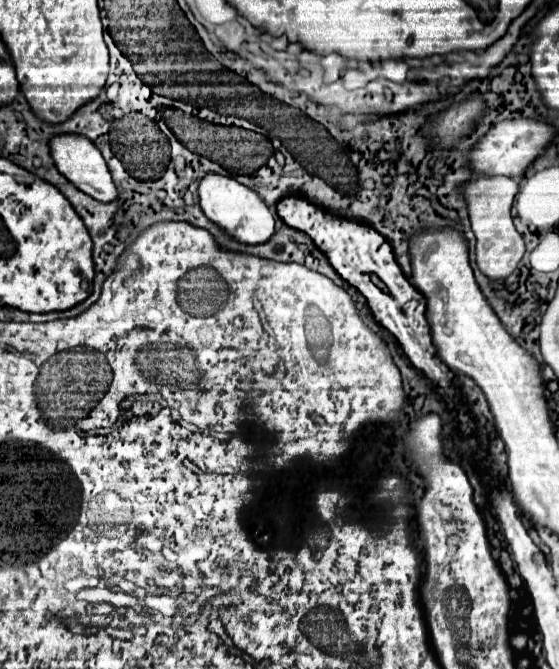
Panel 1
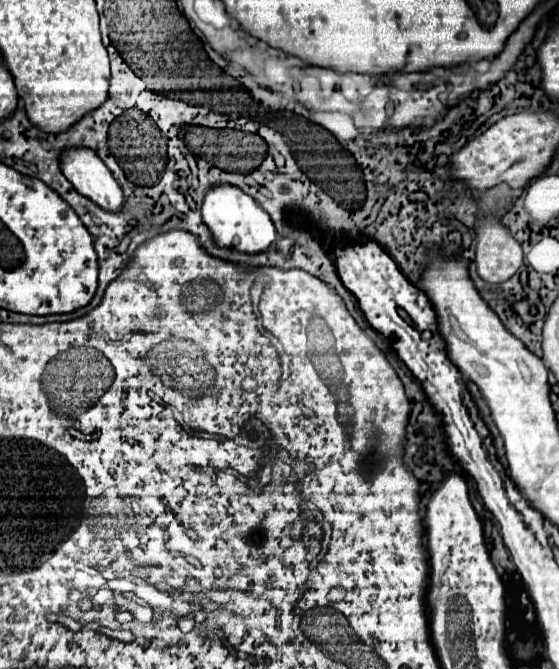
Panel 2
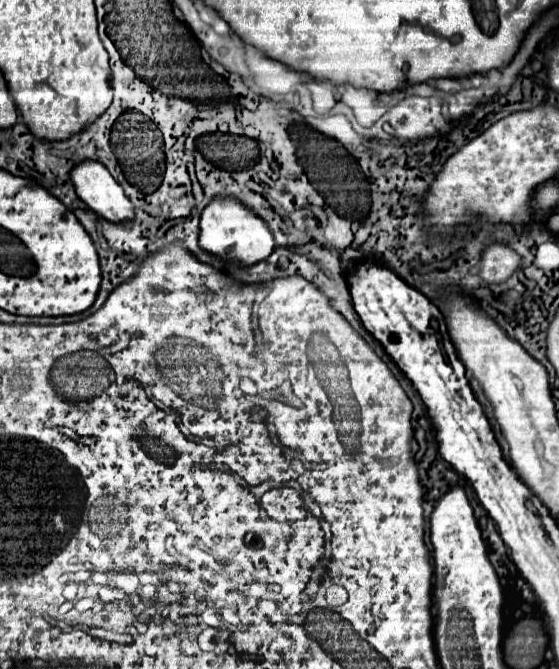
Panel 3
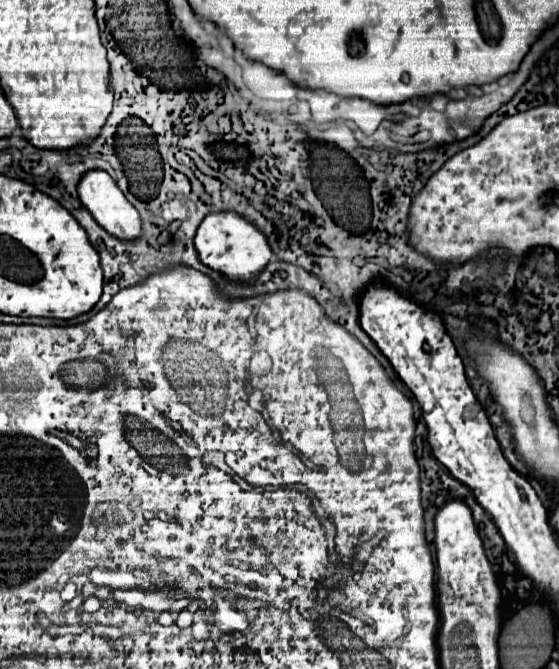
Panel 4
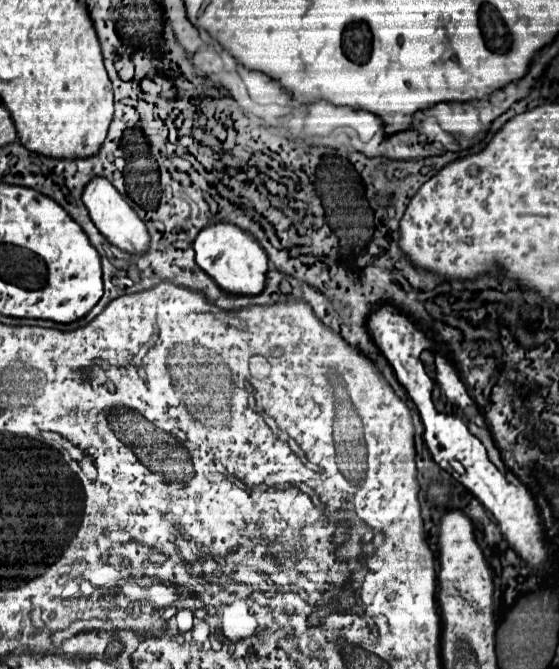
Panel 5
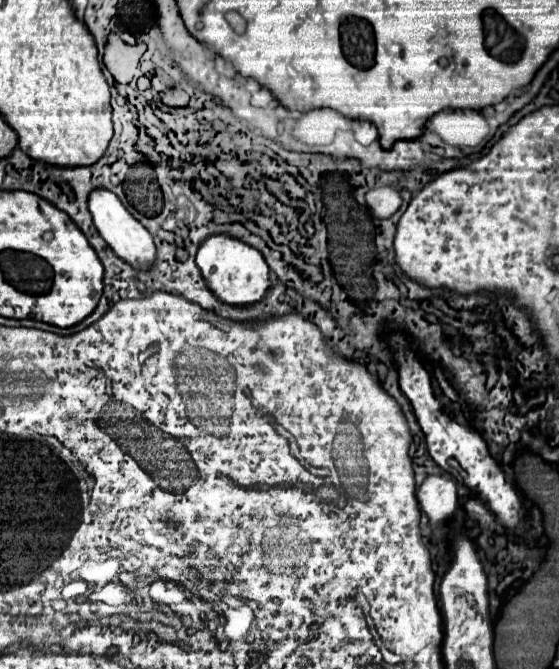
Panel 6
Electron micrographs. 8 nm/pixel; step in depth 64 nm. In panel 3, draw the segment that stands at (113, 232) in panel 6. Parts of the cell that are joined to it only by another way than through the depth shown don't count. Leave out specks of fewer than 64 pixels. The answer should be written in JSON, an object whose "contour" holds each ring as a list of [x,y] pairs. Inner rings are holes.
{"contour":[[[82,160],[70,170],[70,178],[78,198],[98,212],[98,216],[110,222],[132,220],[132,204],[104,164]]]}

